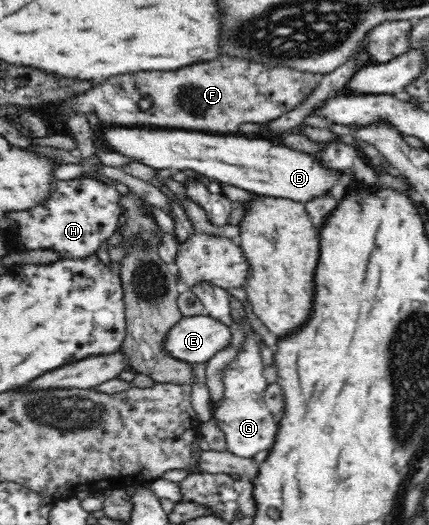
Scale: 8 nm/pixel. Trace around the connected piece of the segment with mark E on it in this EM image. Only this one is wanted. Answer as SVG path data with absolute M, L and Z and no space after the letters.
M210 316L182 317L164 336L162 349L175 360L192 366L206 363L230 344L228 325Z

